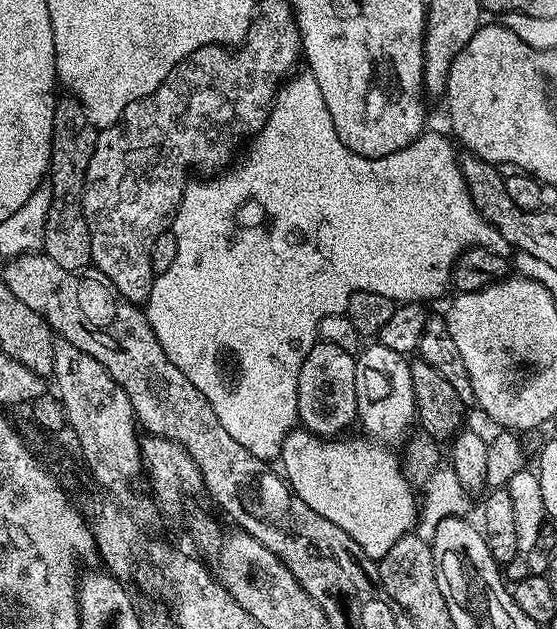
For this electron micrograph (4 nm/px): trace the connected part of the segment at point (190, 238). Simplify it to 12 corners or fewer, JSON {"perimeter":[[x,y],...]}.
{"perimeter":[[314,76],[187,182],[146,319],[277,460],[324,317],[506,240],[455,144],[340,141]]}

